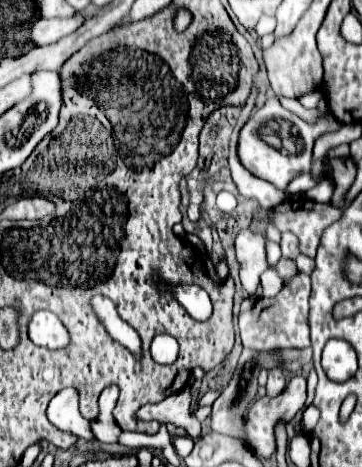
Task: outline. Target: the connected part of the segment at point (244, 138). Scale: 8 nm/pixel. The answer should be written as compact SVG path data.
M267 99L265 105L257 109L243 125L237 143L237 155L241 165L249 173L273 183L279 189L285 189L293 177L307 173L311 169L311 151L315 139L323 133L337 131L339 127L339 121L331 115L327 119L321 119L317 125L309 125L291 111L283 109L279 99Z

